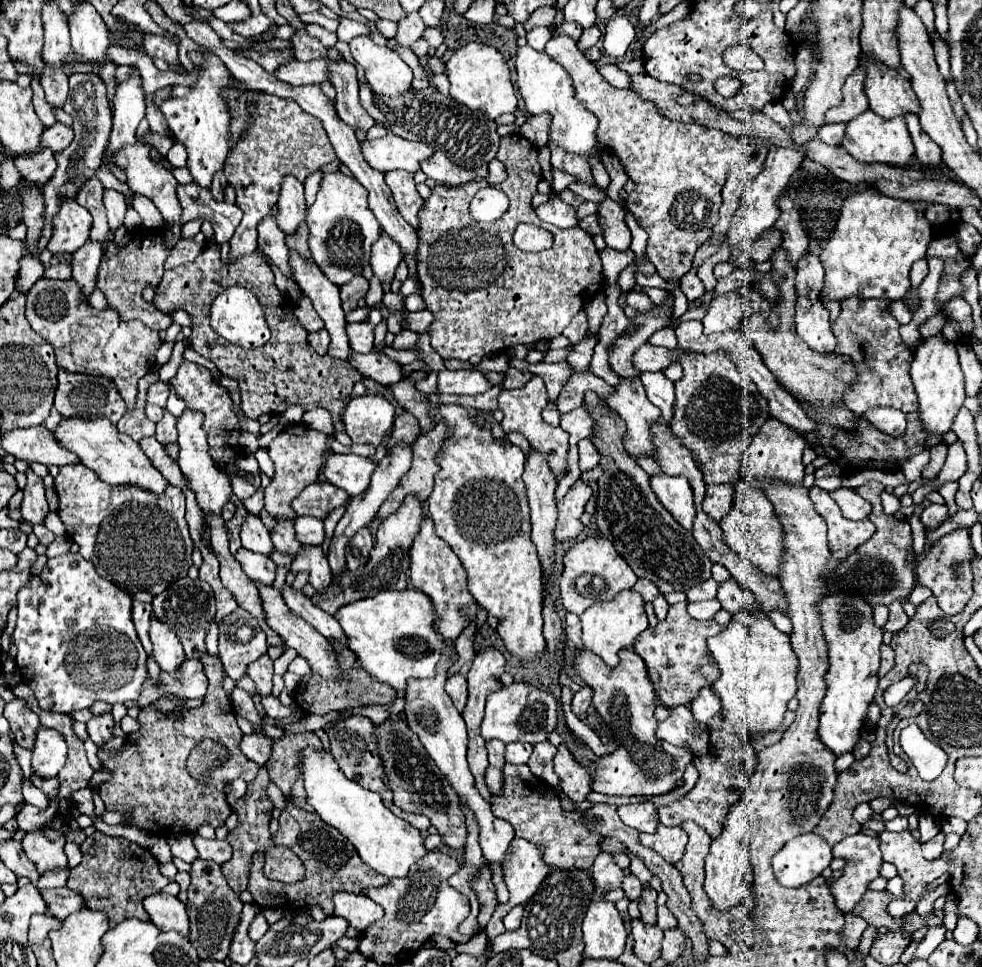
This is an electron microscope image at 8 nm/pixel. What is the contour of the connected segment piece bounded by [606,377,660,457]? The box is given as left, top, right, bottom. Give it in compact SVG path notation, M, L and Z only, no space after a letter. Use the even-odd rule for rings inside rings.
M622 379L614 387L614 393L606 397L606 403L610 409L614 409L624 421L626 421L626 435L624 435L624 447L628 453L652 457L654 445L652 435L648 431L650 423L660 421L660 411L654 407L642 383L638 379Z

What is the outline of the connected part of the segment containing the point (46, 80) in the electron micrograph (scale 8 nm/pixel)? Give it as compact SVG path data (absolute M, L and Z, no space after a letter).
M42 61L42 79L40 85L44 89L46 101L52 109L62 109L62 103L66 103L68 95L68 75L66 71L54 71L52 67L46 67L46 61Z

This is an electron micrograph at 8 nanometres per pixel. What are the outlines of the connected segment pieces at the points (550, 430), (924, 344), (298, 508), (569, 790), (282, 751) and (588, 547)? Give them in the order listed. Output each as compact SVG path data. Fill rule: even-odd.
M532 377L522 389L512 389L512 391L502 391L498 397L498 409L502 409L504 419L502 419L502 429L508 431L516 431L522 433L532 447L536 447L540 453L546 455L550 469L560 475L568 469L566 463L566 453L568 453L568 433L562 431L560 427L550 427L544 419L542 419L542 409L548 403L546 397L546 387L544 381L540 377Z
M942 333L922 339L920 345L916 347L910 375L912 375L912 383L916 387L916 393L918 393L918 401L920 401L918 413L926 427L926 433L944 435L946 431L950 431L952 419L966 399L964 373L958 363L956 345L952 341L948 341Z
M322 479L306 487L306 491L294 499L292 507L296 515L312 515L316 519L324 519L328 513L332 513L332 509L344 505L346 501L350 501L350 495L346 491Z
M554 731L554 735L548 737L550 743L558 747L558 753L554 757L554 771L562 781L562 791L572 799L572 801L584 801L588 797L590 789L590 773L584 769L574 755L568 751L564 739Z
M284 731L284 735L280 739L272 737L272 753L270 759L266 763L270 781L282 791L282 793L290 793L294 781L300 775L300 757L298 751L302 747L322 747L320 739L314 733L292 733L292 731Z
M586 537L584 541L572 545L564 553L564 571L558 579L562 607L570 613L584 613L590 605L598 601L612 601L622 589L632 589L636 583L634 571L618 555L612 543L604 537Z

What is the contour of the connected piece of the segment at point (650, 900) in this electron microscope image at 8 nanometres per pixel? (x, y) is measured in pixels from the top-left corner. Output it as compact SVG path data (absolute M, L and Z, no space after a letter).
M646 887L638 899L640 917L646 925L656 925L656 891L652 887Z

